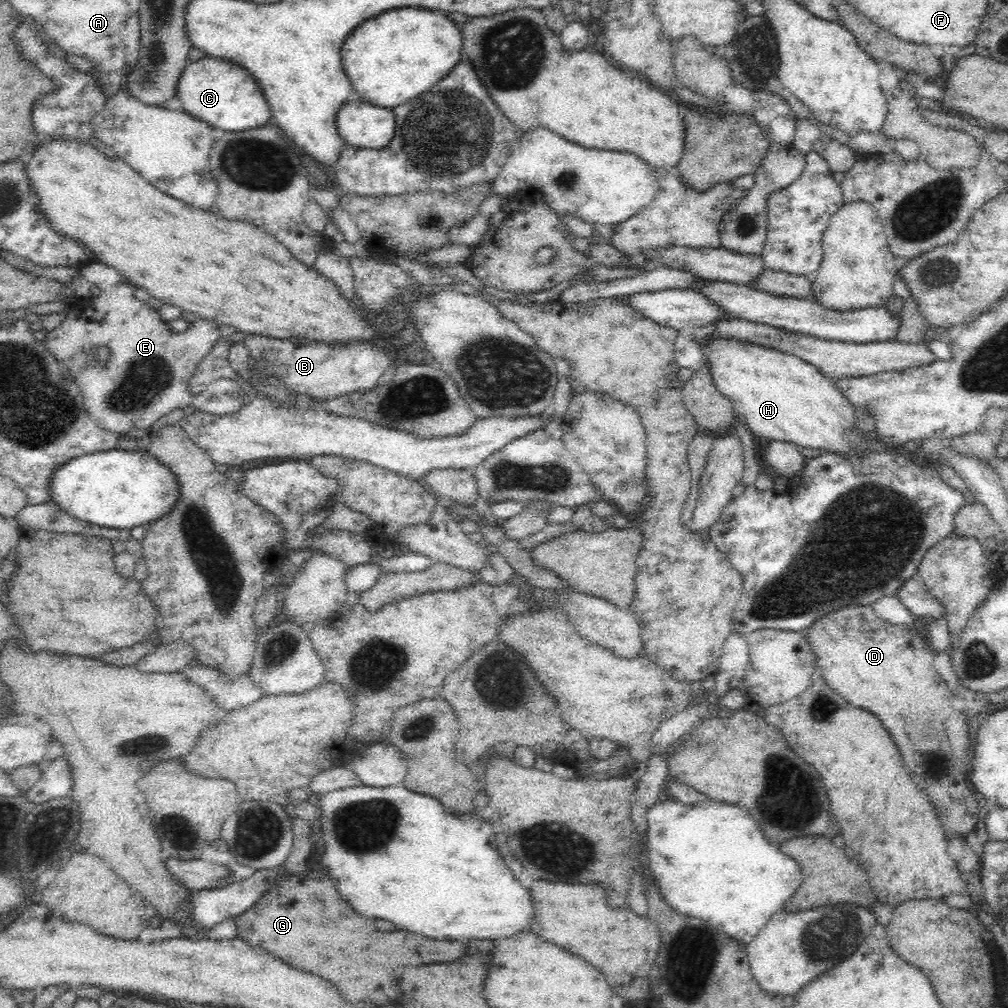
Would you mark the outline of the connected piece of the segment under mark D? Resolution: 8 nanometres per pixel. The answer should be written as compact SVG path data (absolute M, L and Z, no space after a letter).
M850 605L842 606L824 616L820 616L810 628L804 632L804 636L808 639L814 655L816 655L815 666L821 669L822 678L828 683L830 689L836 691L836 693L842 695L849 703L852 702L854 706L860 706L870 712L874 712L878 719L882 720L882 724L888 728L892 740L896 742L896 746L900 746L900 752L904 756L904 764L912 776L912 780L916 780L918 788L924 790L924 794L931 802L931 806L942 812L940 814L940 822L942 826L946 828L946 838L950 840L952 836L958 836L965 840L970 832L975 831L978 820L978 802L972 794L972 788L966 786L966 774L968 774L968 748L970 748L970 738L968 738L968 728L964 728L964 712L956 711L950 704L952 700L952 694L946 687L946 682L942 679L942 676L936 671L936 660L933 659L933 648L929 646L929 643L925 640L924 636L919 636L917 633L911 632L905 625L892 624L887 620L881 619L872 608L872 605Z

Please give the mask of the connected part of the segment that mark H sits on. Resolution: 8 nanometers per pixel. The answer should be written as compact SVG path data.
M710 338L706 342L708 348L709 372L718 392L732 401L734 410L742 416L746 426L754 436L766 436L771 440L794 443L804 448L821 448L830 454L841 456L864 456L866 452L883 449L873 438L873 433L856 433L852 425L856 419L856 410L836 389L835 384L820 370L796 356L764 348L748 342L740 342L732 338Z

